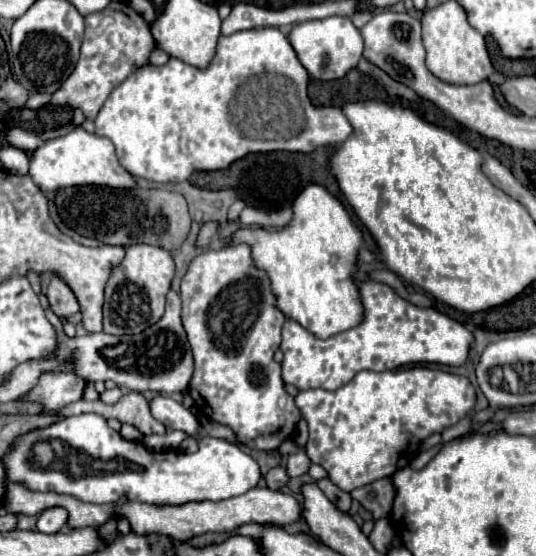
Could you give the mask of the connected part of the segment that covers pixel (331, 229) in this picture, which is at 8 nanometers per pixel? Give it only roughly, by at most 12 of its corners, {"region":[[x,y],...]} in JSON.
{"region":[[323,186],[279,230],[235,232],[319,338],[363,318],[361,230]]}

